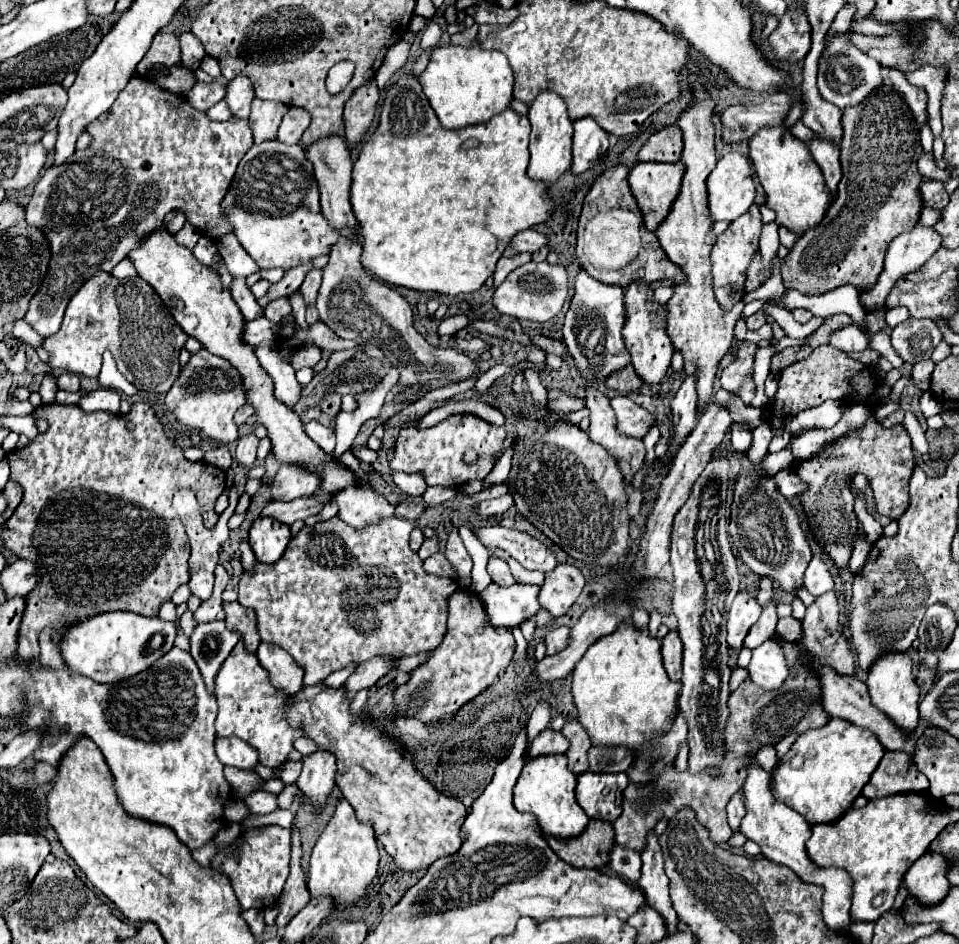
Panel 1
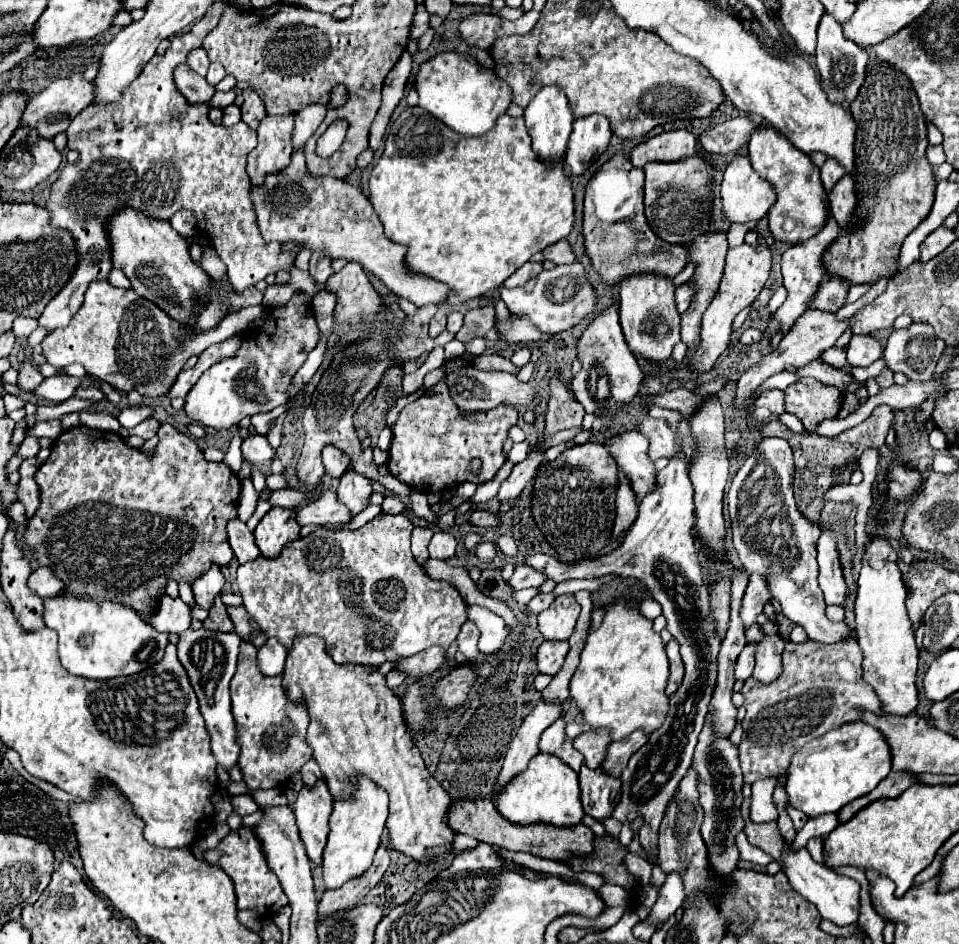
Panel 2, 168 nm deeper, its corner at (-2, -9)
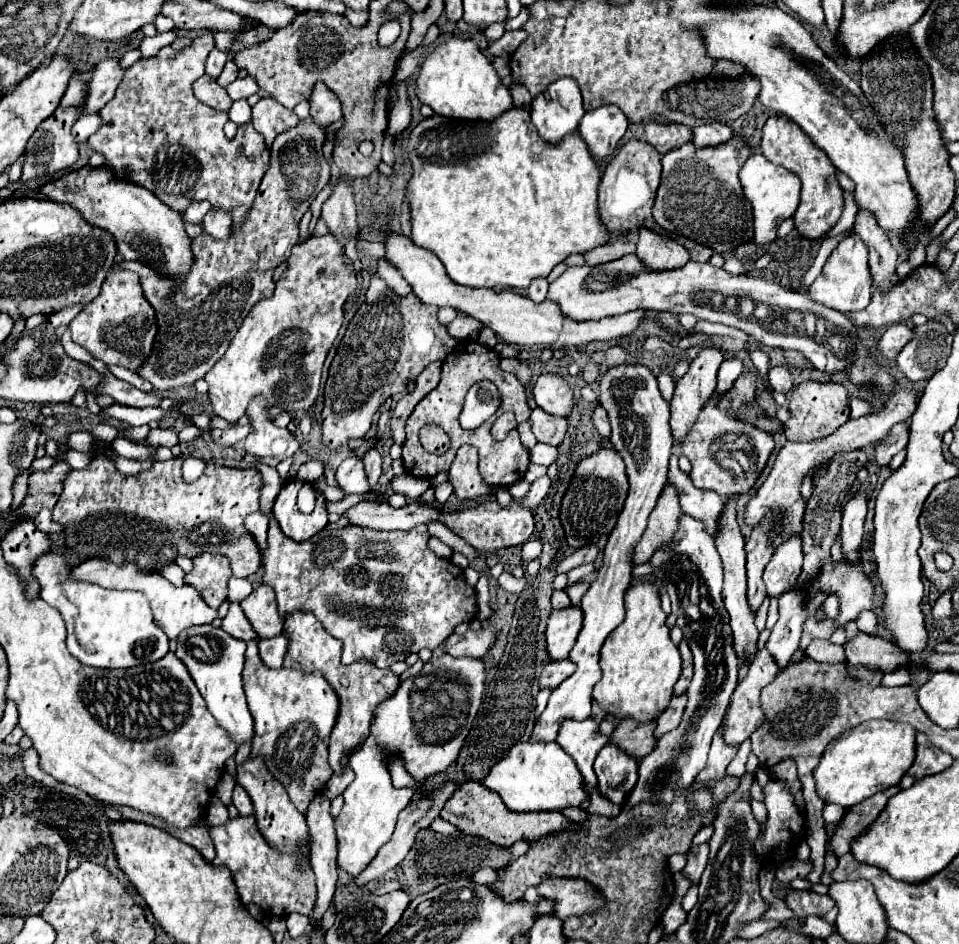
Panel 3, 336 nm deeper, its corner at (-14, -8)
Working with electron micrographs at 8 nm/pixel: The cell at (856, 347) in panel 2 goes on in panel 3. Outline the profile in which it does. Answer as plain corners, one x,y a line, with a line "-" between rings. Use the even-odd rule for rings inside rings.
906,323
890,325
890,327
886,329
886,333
882,335
882,339
880,339
880,343
878,343
878,349
880,349
880,353
890,361
890,359
894,359
894,357
900,353
900,349
902,349
908,341
912,341
912,339
914,339
914,327
910,327
910,325
906,325

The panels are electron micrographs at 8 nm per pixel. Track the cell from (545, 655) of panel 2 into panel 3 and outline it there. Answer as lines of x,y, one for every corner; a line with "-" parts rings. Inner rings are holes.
564,659
560,663
548,663
540,675
540,689
556,689
564,679
574,673
574,669
576,665
570,659

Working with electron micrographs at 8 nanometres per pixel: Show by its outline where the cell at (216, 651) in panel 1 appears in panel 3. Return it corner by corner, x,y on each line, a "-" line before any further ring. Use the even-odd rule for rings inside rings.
200,625
200,627
188,627
176,637
176,657
184,661
184,665
190,671
190,677
194,679
200,695
204,697
210,713
216,717
220,727
224,727
232,737
236,737
236,743
242,745
246,739
252,739
254,735
254,723
252,715
246,705
244,689
242,689
242,669
244,669
244,641
232,639
226,631
214,627
214,625

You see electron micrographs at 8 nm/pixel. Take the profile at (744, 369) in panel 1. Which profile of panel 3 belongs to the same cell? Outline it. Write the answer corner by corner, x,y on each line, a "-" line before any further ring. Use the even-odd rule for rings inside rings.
776,367
776,369
770,369
770,385
776,393
790,393
792,391
792,385
794,385
794,377
790,373
788,367

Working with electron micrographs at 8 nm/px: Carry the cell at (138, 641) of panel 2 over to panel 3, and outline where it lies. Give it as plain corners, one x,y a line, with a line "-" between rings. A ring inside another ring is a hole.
48,551
34,563
32,575
40,583
40,597
62,613
68,629
68,651
84,665
118,669
162,659
168,653
168,637
154,625
146,595
136,591
108,591
100,585
72,577
68,555

